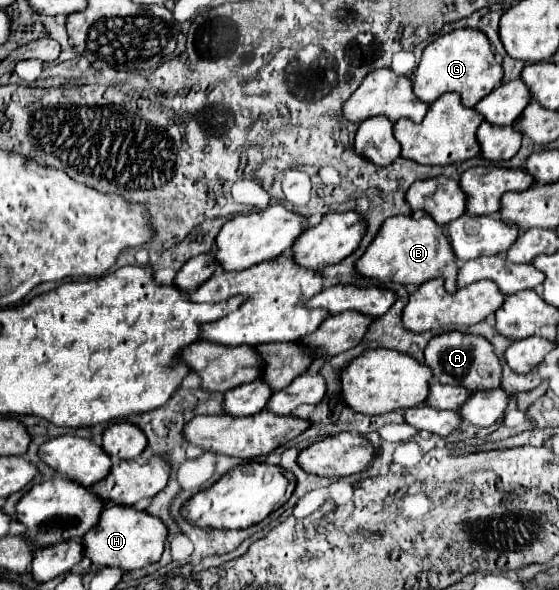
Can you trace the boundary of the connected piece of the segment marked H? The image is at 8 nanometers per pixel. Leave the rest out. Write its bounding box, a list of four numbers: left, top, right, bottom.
[81,506,167,572]

